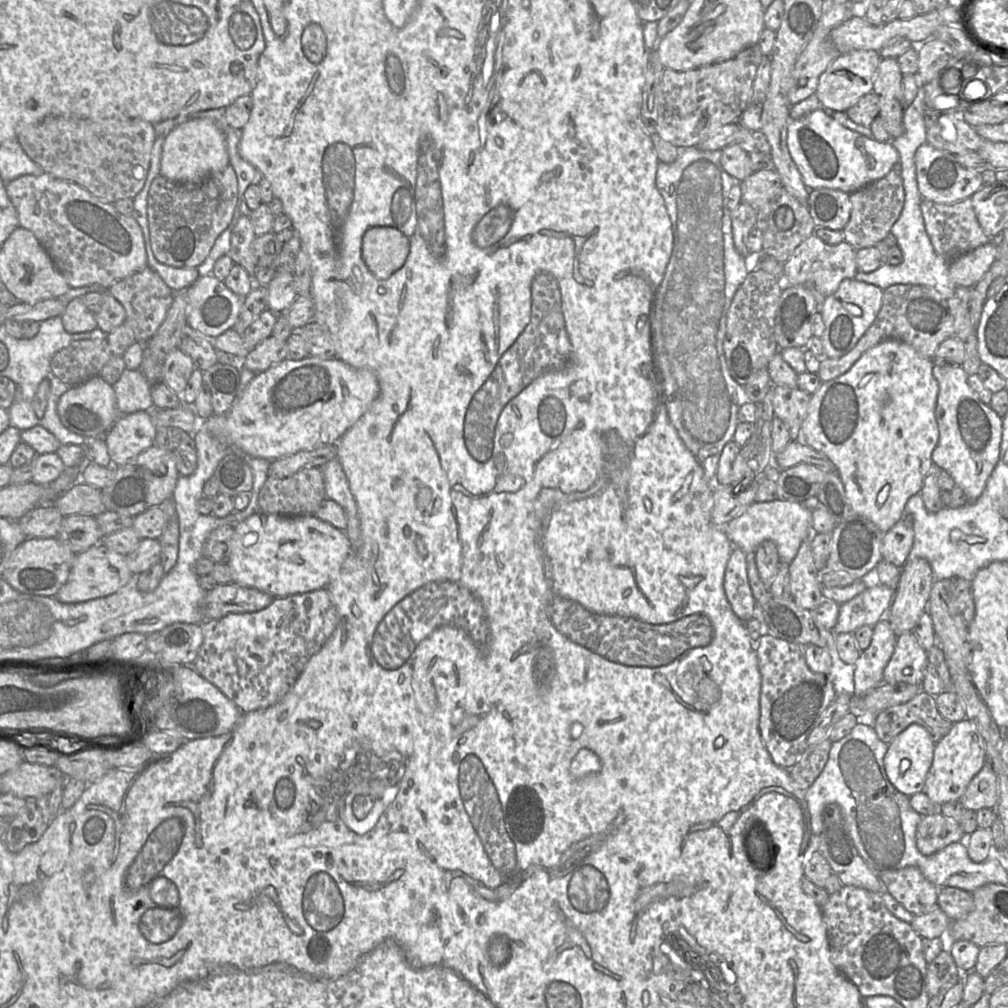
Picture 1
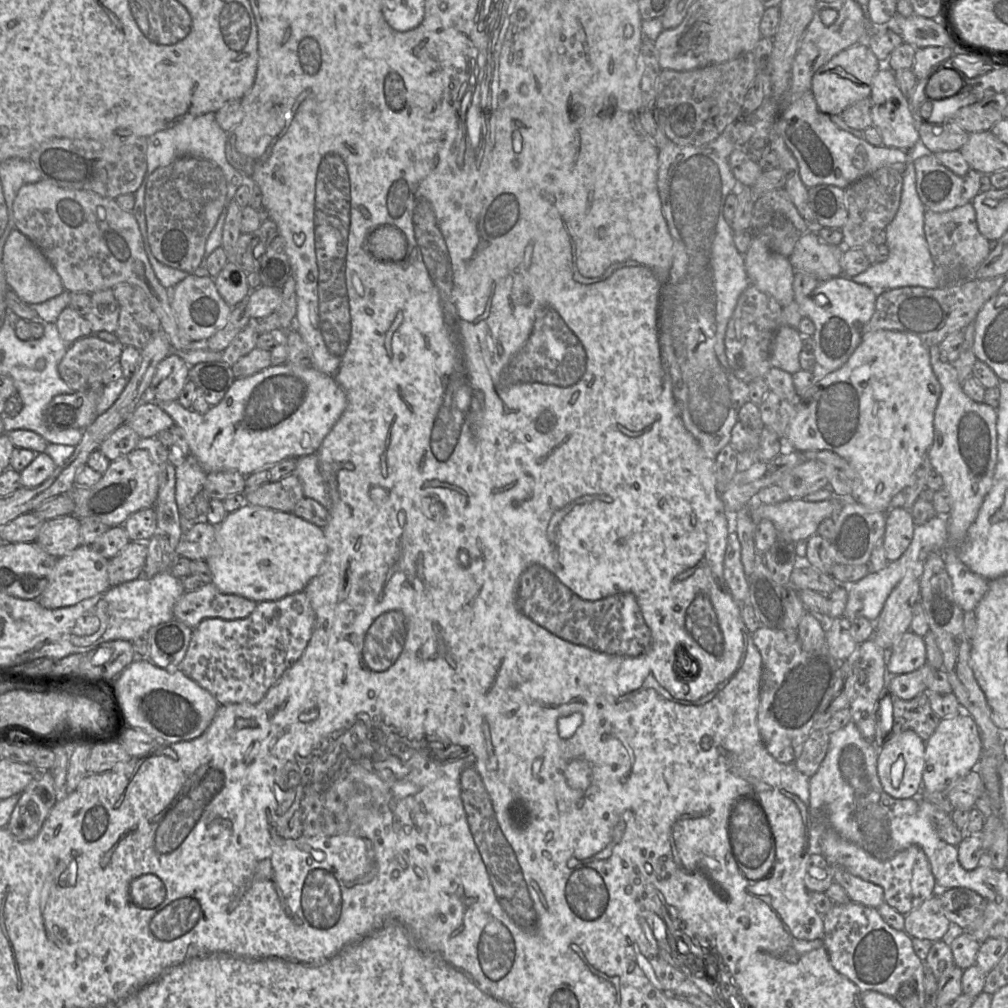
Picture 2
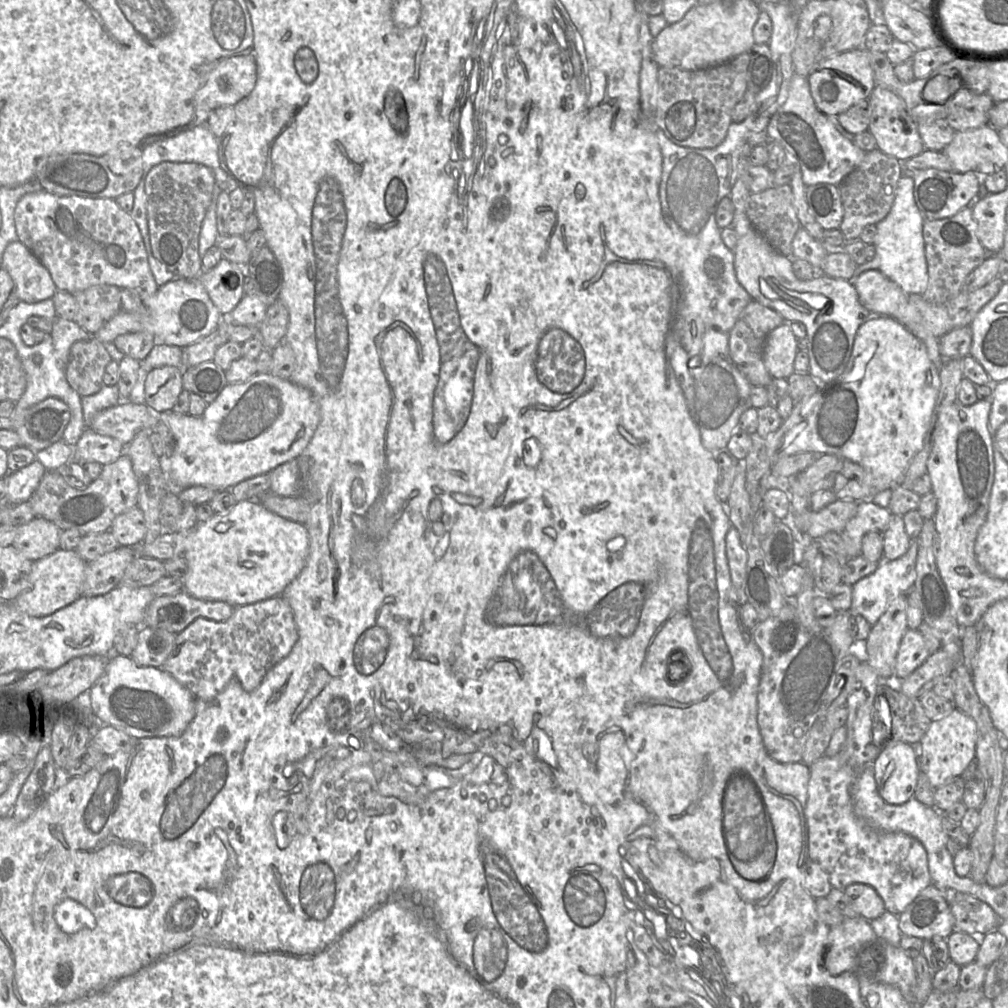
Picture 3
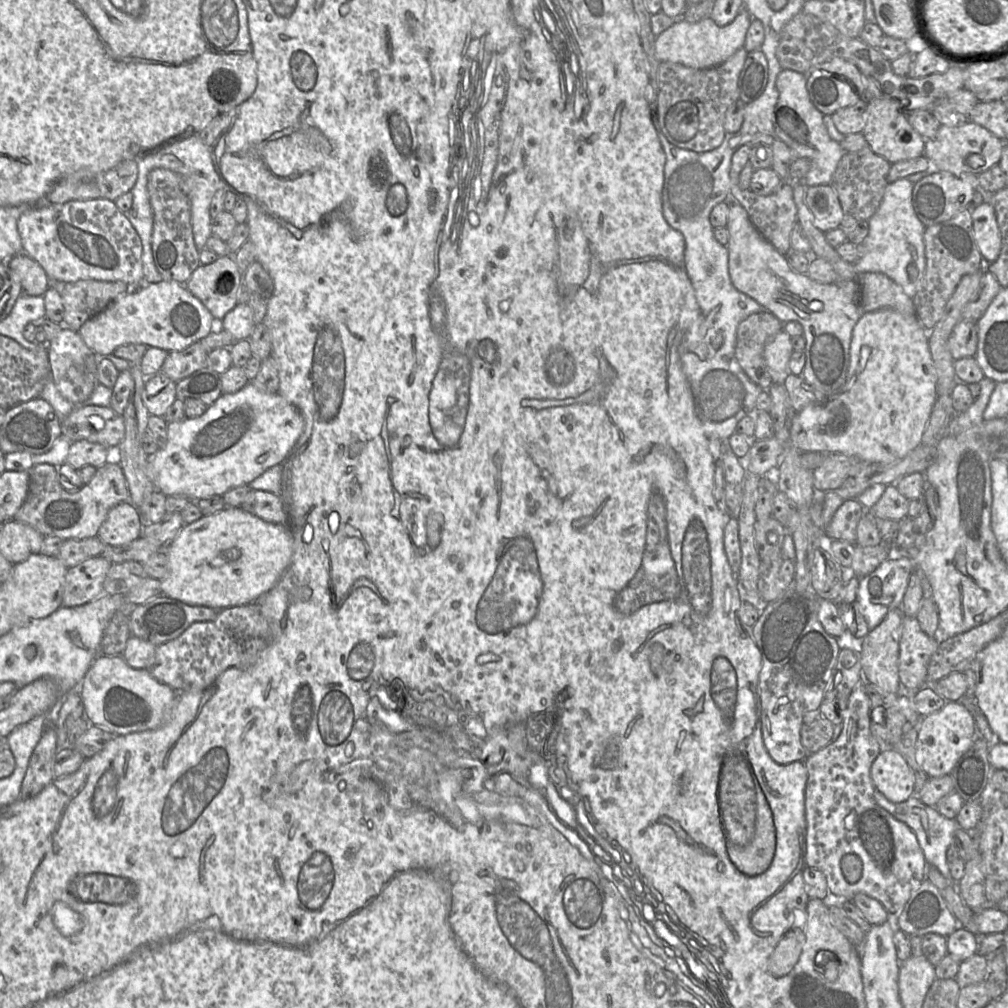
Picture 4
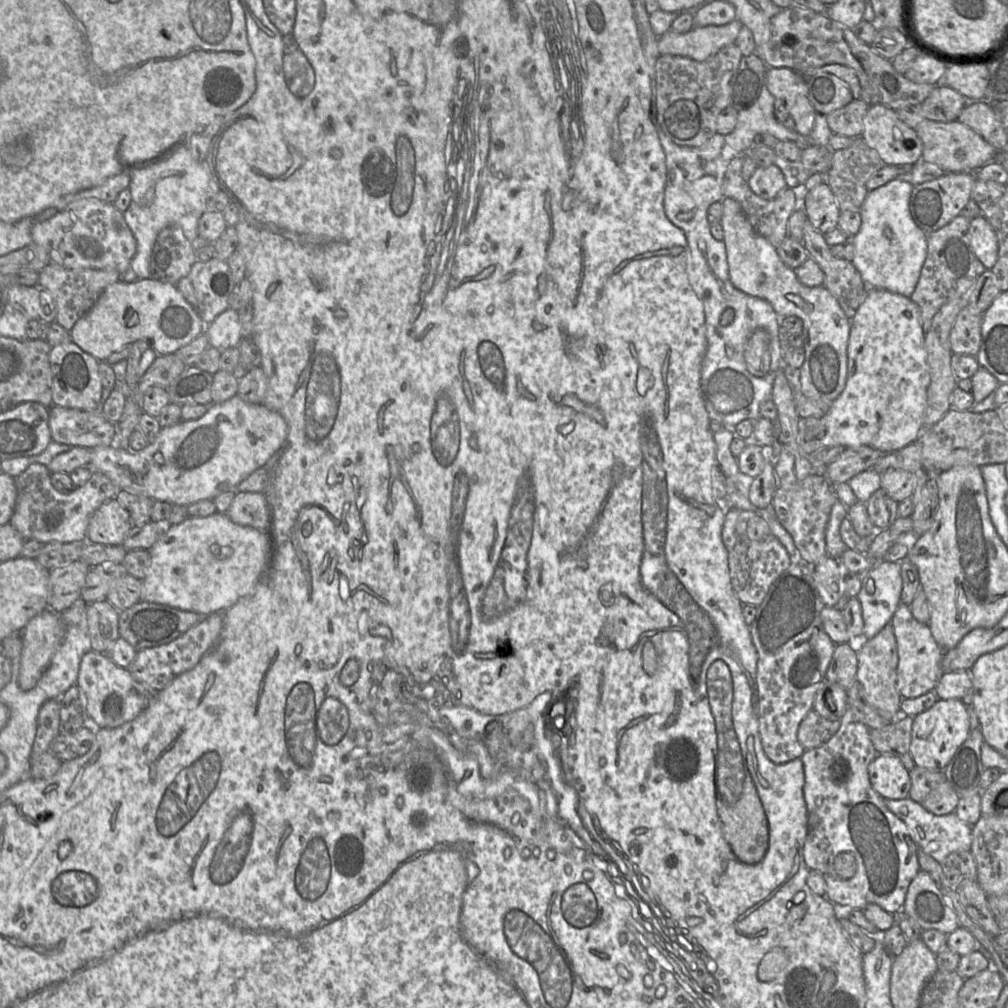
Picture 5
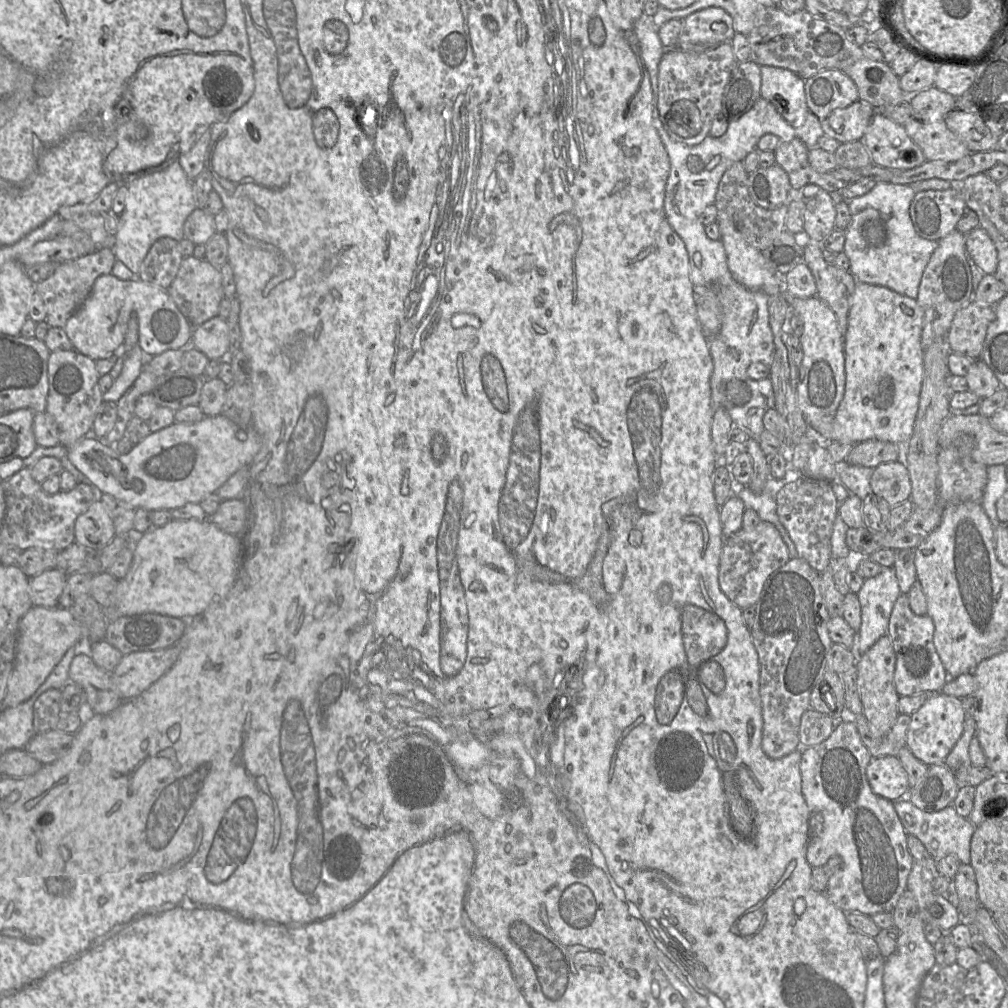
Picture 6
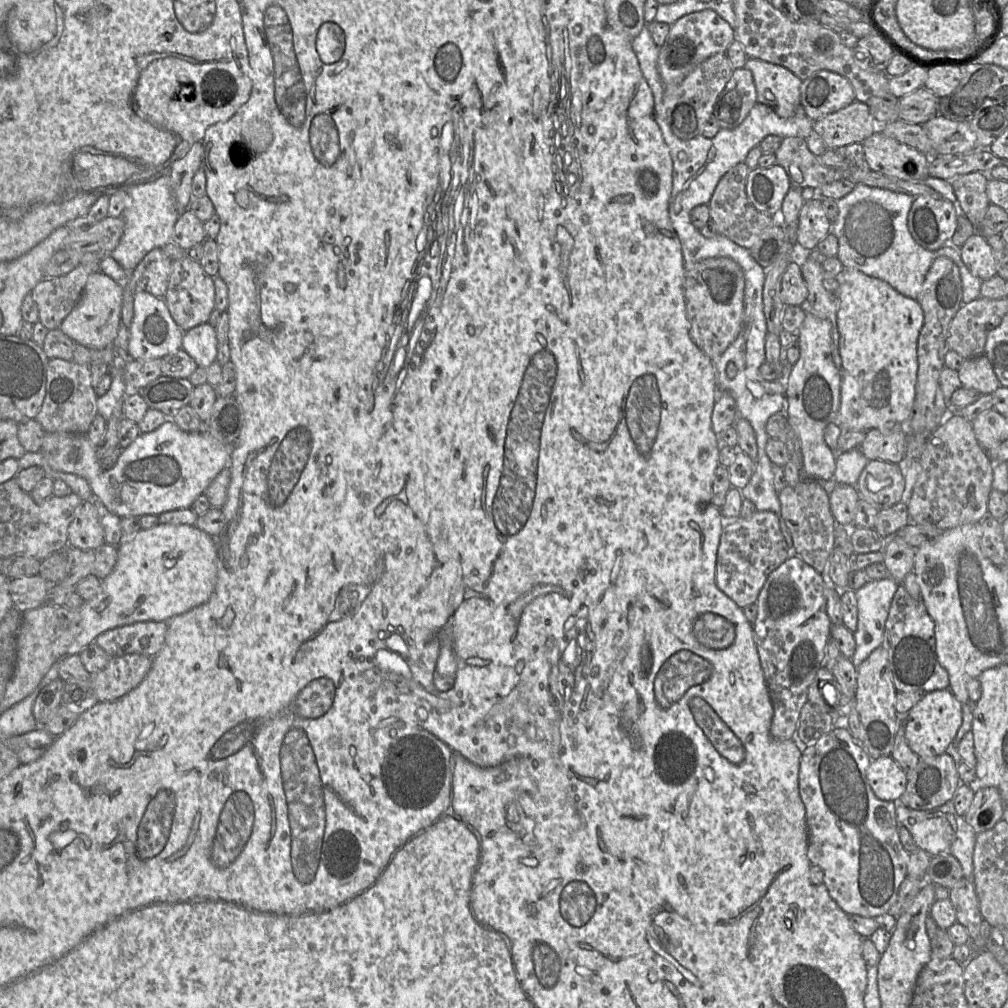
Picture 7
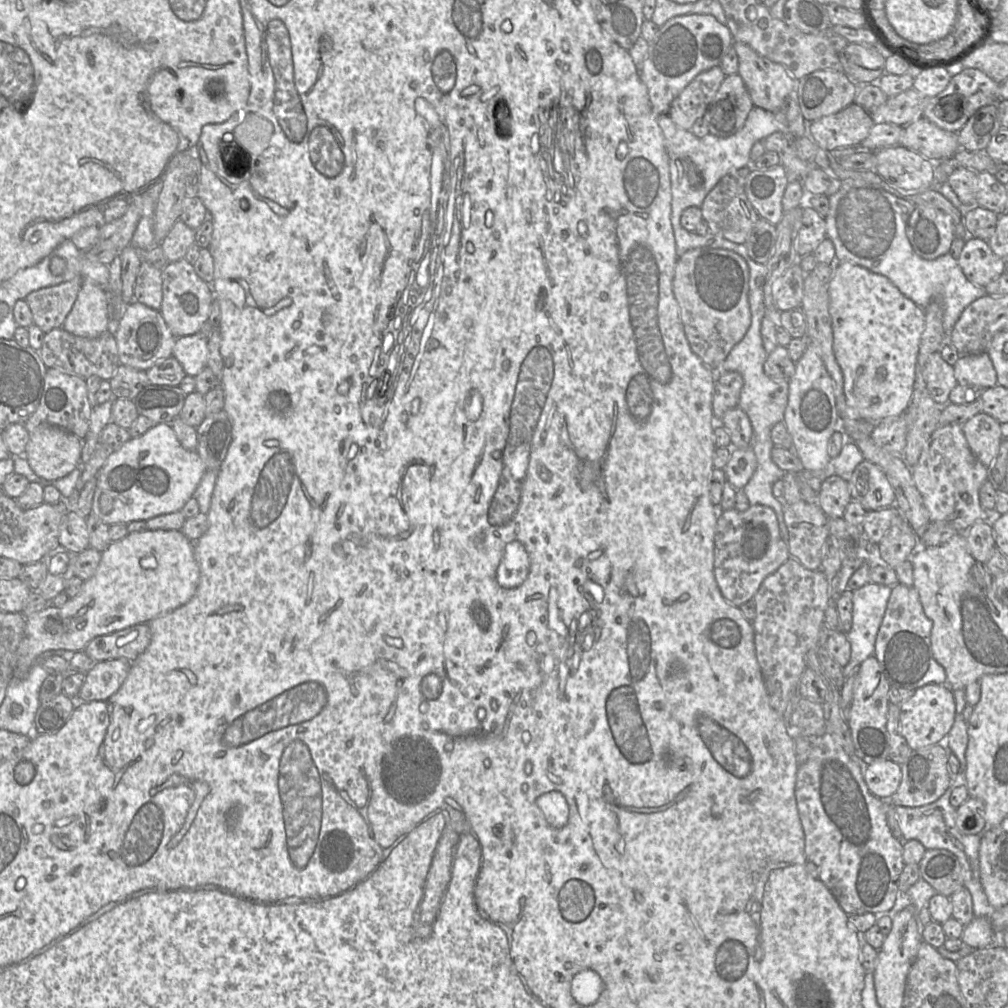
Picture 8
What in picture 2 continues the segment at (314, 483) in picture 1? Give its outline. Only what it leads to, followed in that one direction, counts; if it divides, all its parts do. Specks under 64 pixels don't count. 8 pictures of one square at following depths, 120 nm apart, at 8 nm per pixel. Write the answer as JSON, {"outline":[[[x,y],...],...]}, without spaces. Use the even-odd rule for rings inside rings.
{"outline":[[[296,474],[262,485],[245,495],[251,505],[282,512],[293,512],[296,504],[305,497],[302,483]]]}

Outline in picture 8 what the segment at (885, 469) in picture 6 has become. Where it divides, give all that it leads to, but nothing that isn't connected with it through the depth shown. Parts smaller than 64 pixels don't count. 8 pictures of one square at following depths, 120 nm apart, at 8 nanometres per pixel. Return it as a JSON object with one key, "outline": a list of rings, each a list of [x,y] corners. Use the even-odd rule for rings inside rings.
{"outline":[[[864,459],[848,480],[851,501],[859,502],[868,511],[895,505],[895,493],[885,473]]]}

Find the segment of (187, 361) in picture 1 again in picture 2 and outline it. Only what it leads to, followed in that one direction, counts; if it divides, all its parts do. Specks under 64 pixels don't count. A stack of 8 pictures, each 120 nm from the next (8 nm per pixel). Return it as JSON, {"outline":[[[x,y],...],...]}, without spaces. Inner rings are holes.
{"outline":[[[178,355],[167,356],[158,364],[143,401],[177,401],[189,380],[189,370],[190,366]]]}

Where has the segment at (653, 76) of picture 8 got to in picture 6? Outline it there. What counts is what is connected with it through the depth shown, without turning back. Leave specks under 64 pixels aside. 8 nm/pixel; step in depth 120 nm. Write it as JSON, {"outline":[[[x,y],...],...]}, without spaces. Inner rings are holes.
{"outline":[[[720,7],[698,10],[683,19],[676,49],[690,50],[694,45],[719,45],[735,34],[733,19]]]}

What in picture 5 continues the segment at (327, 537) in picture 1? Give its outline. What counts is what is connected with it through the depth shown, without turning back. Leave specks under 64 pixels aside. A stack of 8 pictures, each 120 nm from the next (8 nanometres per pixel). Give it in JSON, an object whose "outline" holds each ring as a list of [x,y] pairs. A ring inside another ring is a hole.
{"outline":[[[216,512],[171,525],[148,551],[151,564],[142,579],[141,601],[208,616],[253,592],[267,570],[273,545],[269,532],[236,524],[226,513]]]}

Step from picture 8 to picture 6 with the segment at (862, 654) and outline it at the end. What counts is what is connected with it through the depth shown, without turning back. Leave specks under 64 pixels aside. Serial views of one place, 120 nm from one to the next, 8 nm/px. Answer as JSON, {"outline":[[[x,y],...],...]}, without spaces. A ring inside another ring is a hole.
{"outline":[[[892,567],[864,580],[857,597],[861,607],[861,626],[858,632],[859,653],[865,653],[887,634],[894,604],[901,595],[895,570]]]}

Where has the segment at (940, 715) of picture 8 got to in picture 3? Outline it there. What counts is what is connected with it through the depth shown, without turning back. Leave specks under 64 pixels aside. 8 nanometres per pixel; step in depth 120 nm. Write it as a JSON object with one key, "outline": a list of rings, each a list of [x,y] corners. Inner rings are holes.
{"outline":[[[954,707],[949,713],[931,721],[921,738],[919,767],[934,788],[938,788],[959,777],[969,763],[976,757],[977,728],[975,721]]]}

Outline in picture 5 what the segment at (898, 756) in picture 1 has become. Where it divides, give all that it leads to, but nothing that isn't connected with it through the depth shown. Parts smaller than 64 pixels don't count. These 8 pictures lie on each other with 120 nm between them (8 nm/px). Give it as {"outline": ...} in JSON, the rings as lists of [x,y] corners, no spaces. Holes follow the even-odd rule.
{"outline":[[[877,754],[868,766],[872,788],[883,799],[905,799],[909,796],[911,779],[901,760],[892,754]]]}

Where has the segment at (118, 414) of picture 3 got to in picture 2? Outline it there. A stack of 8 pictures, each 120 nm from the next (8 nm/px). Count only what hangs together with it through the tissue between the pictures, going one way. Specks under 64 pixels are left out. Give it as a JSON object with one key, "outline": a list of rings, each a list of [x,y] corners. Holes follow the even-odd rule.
{"outline":[[[154,401],[141,402],[125,424],[142,439],[154,439],[159,432],[175,425],[171,416]]]}

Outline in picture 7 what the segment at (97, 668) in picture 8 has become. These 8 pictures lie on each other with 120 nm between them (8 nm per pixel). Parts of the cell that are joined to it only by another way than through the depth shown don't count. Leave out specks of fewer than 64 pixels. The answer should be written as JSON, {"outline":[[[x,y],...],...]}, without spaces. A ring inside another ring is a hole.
{"outline":[[[138,653],[113,657],[104,669],[92,674],[91,689],[98,702],[117,700],[136,688],[150,671],[152,658]]]}

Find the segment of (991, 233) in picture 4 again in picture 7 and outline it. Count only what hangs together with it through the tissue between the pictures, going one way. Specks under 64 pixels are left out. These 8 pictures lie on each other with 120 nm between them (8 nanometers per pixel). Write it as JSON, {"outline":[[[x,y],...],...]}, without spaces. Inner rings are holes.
{"outline":[[[980,233],[972,234],[959,252],[969,271],[981,281],[997,275],[997,261],[992,248]]]}

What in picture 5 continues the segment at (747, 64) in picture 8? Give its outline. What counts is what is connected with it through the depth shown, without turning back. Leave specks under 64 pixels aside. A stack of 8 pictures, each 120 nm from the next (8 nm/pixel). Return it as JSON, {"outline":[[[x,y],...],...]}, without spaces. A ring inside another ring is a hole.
{"outline":[[[771,67],[766,73],[765,85],[775,98],[777,121],[808,137],[814,127],[816,110],[808,98],[806,78],[790,68]]]}

